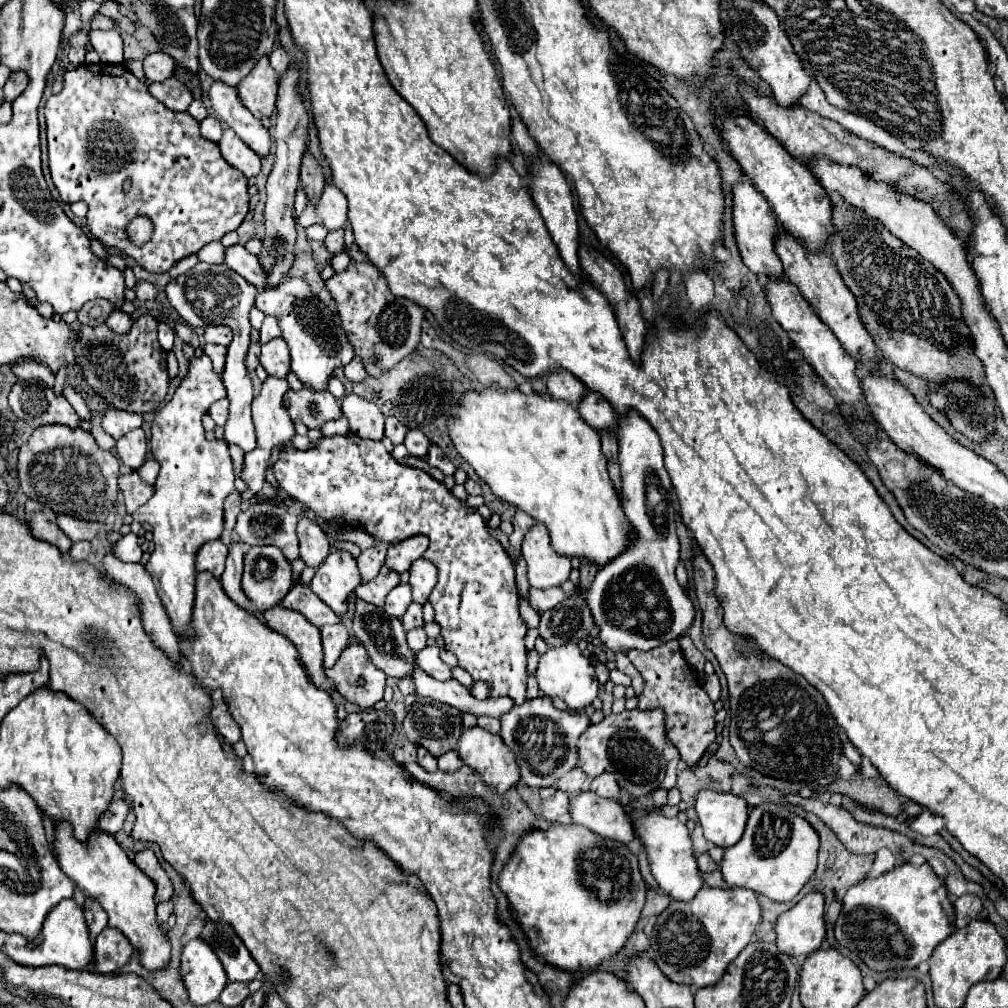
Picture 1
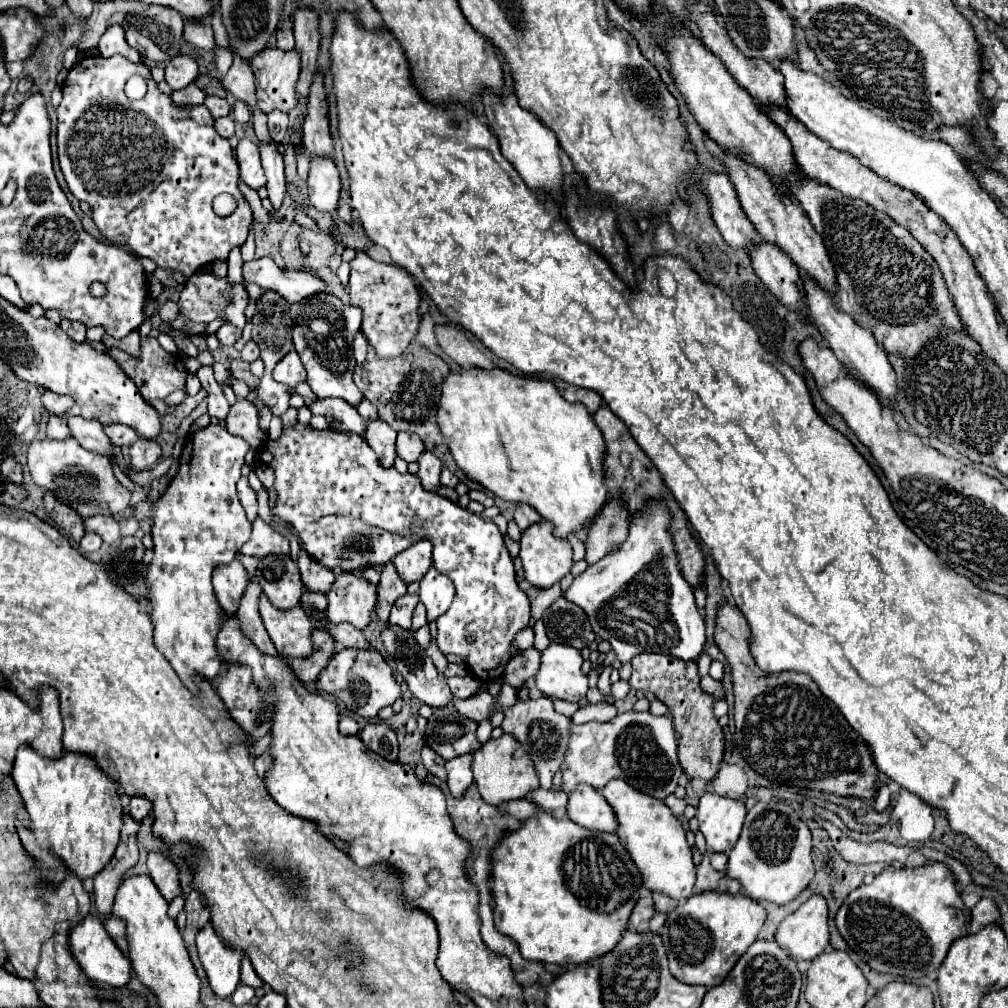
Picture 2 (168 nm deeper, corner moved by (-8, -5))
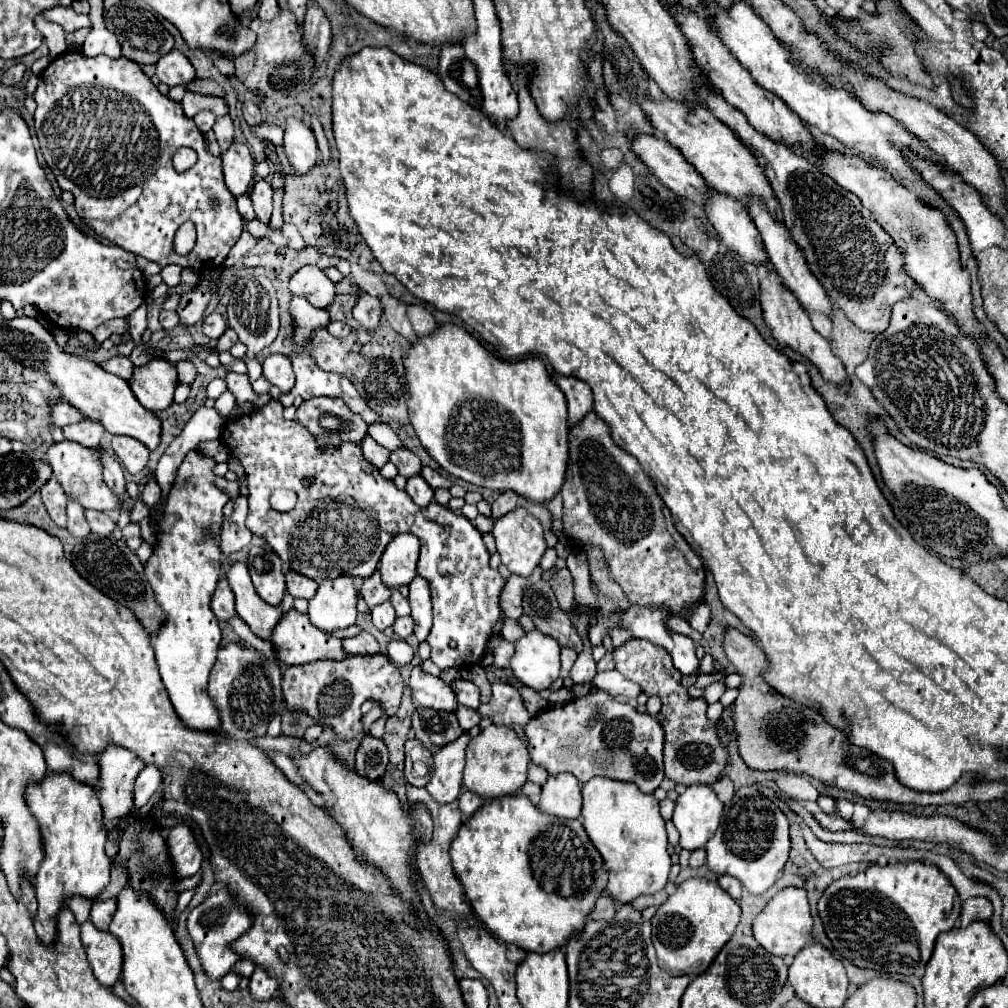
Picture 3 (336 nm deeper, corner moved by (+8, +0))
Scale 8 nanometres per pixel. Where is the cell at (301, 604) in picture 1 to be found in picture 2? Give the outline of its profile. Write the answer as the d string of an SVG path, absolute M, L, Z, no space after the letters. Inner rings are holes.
M322 618L322 624L328 626L332 630L332 636L334 640L338 640L342 646L354 646L354 648L368 648L370 642L364 638L362 630L358 628L352 628L348 624L340 624L340 626L334 626L330 620Z

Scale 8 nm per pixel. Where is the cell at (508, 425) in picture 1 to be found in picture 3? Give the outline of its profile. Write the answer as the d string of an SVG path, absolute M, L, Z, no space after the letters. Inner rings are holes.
M448 323L438 327L434 335L420 337L404 355L404 365L410 387L410 423L420 443L444 471L492 491L514 491L538 505L550 503L560 493L568 467L570 425L564 393L548 377L542 359L500 361L470 333Z

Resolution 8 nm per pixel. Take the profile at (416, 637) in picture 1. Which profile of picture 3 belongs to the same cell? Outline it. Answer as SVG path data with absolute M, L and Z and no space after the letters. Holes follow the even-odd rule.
M398 617L396 623L394 623L394 633L402 639L406 639L408 635L412 635L412 627L414 627L414 621L410 617Z

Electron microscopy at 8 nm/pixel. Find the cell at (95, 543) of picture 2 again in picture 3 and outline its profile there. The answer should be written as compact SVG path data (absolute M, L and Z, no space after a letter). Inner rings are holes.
M72 501L68 503L68 531L74 537L86 537L90 533L90 527L84 519L84 509Z

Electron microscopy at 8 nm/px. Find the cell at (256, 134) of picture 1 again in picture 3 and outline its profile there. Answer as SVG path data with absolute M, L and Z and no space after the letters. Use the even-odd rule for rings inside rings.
M260 179L254 183L252 187L252 203L254 203L254 211L256 211L256 217L262 221L262 223L268 223L270 221L270 215L272 215L272 187L268 181Z

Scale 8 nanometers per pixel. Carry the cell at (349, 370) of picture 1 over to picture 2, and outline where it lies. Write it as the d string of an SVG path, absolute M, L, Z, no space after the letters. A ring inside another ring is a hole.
M358 332L356 336L354 336L354 342L352 342L352 346L354 346L354 356L356 356L356 362L358 364L364 364L364 360L366 360L366 350L368 350L368 344L366 344L366 338L362 336L362 332Z

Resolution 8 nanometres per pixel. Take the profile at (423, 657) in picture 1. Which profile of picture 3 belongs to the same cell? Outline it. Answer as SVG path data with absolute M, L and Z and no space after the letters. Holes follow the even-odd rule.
M456 679L456 681L452 681L450 687L452 687L452 691L456 691L456 699L460 705L466 705L472 709L476 709L480 705L480 689L472 681Z

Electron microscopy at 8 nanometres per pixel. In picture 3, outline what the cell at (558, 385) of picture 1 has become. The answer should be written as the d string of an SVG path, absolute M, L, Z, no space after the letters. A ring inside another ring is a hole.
M558 377L556 385L568 399L568 421L576 425L588 411L592 411L592 391L588 383L574 377Z

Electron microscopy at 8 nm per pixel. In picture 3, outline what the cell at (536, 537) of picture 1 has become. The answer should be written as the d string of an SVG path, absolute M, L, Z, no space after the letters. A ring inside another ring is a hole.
M522 507L516 509L516 511L510 511L508 515L504 515L500 519L496 519L492 533L494 533L496 549L502 557L502 563L508 567L510 573L516 573L520 577L530 577L532 571L540 565L540 559L548 549L548 545L544 541L544 529L542 529L540 521Z

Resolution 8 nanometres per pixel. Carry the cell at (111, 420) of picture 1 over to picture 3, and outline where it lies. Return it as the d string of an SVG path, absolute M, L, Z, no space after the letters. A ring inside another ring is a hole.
M84 417L80 423L74 425L66 425L64 429L64 437L76 443L82 443L86 447L96 447L100 445L100 439L104 437L104 425L100 421L88 419Z

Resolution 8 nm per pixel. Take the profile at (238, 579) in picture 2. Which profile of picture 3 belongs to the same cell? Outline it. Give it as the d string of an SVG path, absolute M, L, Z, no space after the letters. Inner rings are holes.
M220 579L216 589L214 589L214 595L212 595L212 611L214 615L224 621L224 619L230 619L236 611L234 611L234 595L232 595L232 589L228 587L228 581L226 579Z

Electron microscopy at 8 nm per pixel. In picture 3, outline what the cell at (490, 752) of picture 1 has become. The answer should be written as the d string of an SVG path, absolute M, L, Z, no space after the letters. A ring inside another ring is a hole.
M490 725L478 737L474 737L466 749L466 769L464 787L482 799L496 799L516 793L526 783L526 769L530 755L526 745L520 741L514 729Z

